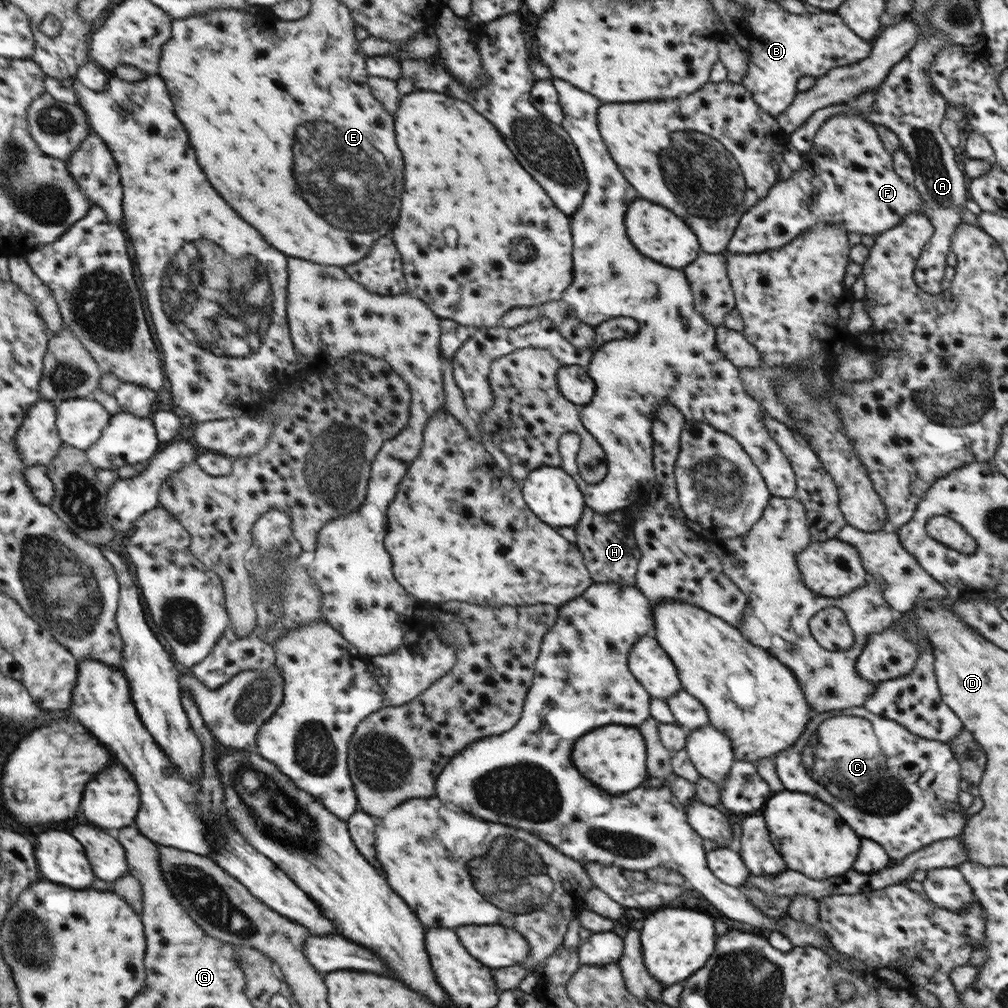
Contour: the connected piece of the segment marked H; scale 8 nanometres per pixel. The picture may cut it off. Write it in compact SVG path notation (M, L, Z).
M586 508L581 522L575 525L577 543L584 554L585 565L596 583L615 582L634 585L641 562L641 549L633 533L634 520L628 515L627 508L611 514L598 514Z

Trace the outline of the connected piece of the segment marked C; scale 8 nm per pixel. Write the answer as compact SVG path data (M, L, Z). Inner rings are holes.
M864 708L846 710L844 714L846 716L837 717L833 717L830 712L814 714L794 746L776 754L774 757L775 769L784 788L818 794L818 798L822 798L822 802L830 802L830 806L834 806L834 810L838 810L838 814L842 814L842 818L846 818L846 822L850 822L850 826L854 826L854 830L858 830L858 835L862 839L867 838L881 843L885 847L886 854L890 854L892 861L894 858L906 858L909 854L932 845L933 842L960 836L967 825L966 818L962 816L960 802L958 802L958 792L960 792L961 786L956 786L956 784L961 784L960 776L962 774L960 774L960 766L958 766L952 750L948 748L948 744L930 738L920 738L917 734L913 734L908 727L902 726L894 719L886 718L885 715L870 714ZM928 770L934 772L935 778L928 788L920 788L918 778ZM886 776L890 782L898 784L896 786L898 790L894 790L894 786L886 786L888 782L882 780Z

